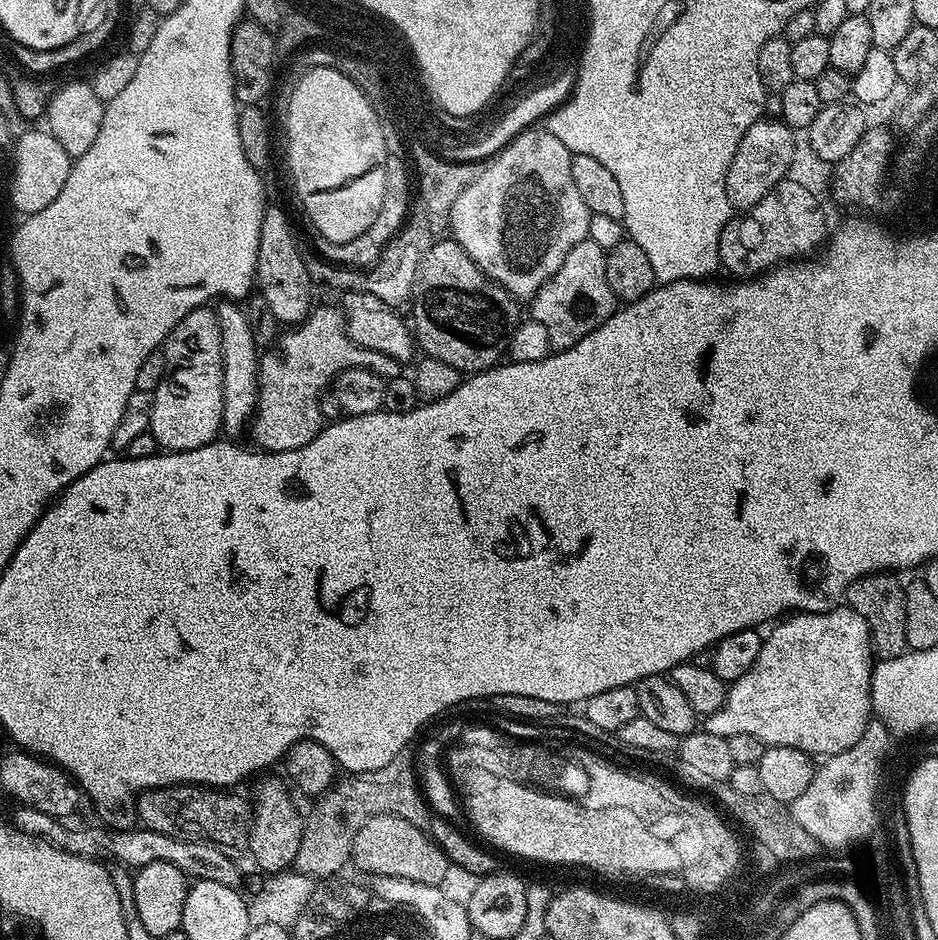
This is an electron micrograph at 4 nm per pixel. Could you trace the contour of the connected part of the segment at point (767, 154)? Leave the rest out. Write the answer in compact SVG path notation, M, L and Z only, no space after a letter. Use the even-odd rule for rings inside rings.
M761 118L742 134L742 142L738 142L738 150L734 150L734 158L730 162L730 170L725 174L725 198L732 203L733 209L747 210L758 206L780 180L787 177L790 170L791 158L798 145L798 140L792 136L793 129L789 128L779 118Z

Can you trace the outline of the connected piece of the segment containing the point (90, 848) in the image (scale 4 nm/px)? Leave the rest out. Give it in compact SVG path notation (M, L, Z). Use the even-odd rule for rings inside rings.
M23 806L16 808L17 812L10 816L11 823L20 831L37 836L39 840L50 842L70 854L85 856L87 860L111 862L113 865L123 865L129 870L138 870L150 862L174 862L178 870L188 877L189 881L209 880L222 882L222 886L239 889L244 876L235 864L233 857L223 848L215 848L202 842L189 840L175 840L166 834L158 834L154 830L143 826L130 828L110 828L95 826L96 828L67 828L63 819L56 819L41 810L30 809Z

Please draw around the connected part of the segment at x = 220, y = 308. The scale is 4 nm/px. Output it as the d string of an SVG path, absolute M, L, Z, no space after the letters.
M221 299L214 308L218 330L222 334L222 406L224 407L223 431L236 438L249 427L256 411L256 395L260 393L260 357L256 352L258 341L250 332L245 309L235 300Z

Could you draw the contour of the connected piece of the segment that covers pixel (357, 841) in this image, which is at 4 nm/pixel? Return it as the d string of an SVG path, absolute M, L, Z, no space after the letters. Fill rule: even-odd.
M393 816L372 817L354 836L351 859L357 866L369 872L369 877L389 876L404 878L410 882L443 885L444 875L450 871L446 854L418 826L410 826L403 818Z

